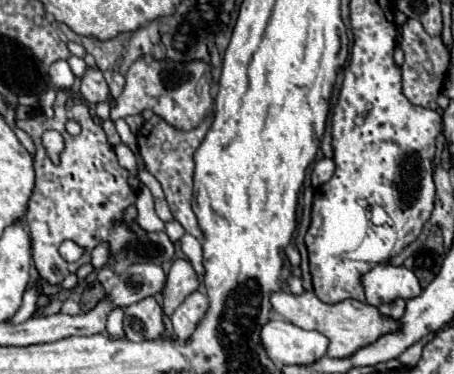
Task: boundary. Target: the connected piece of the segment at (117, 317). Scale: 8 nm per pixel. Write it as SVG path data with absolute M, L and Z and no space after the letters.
M115 307L107 315L107 333L111 337L123 337L123 309Z

